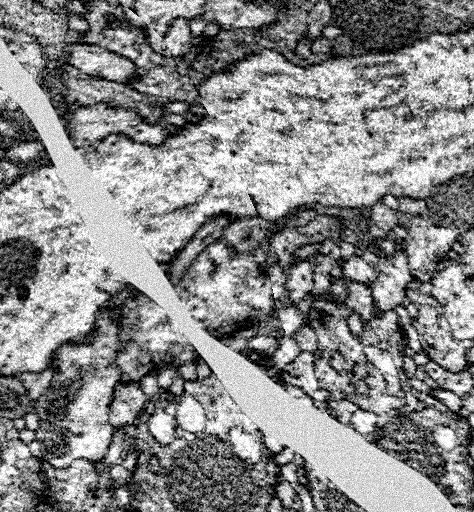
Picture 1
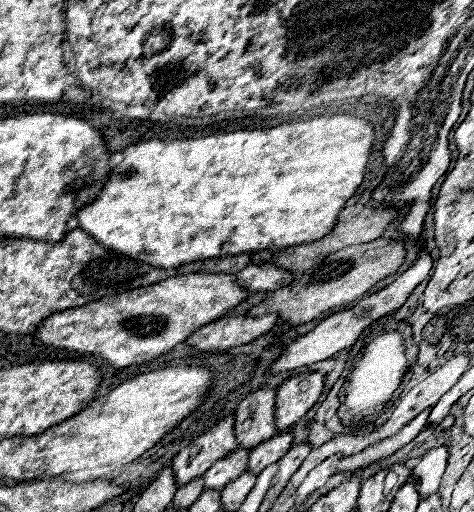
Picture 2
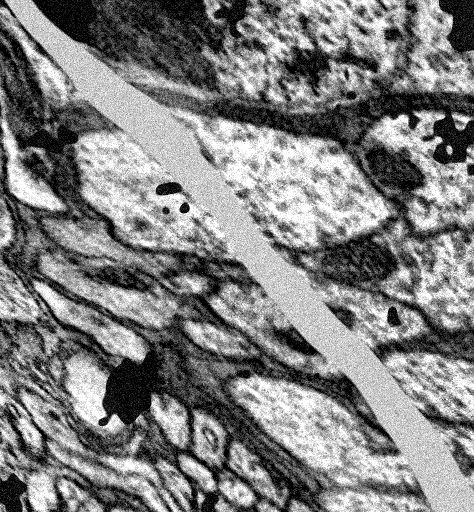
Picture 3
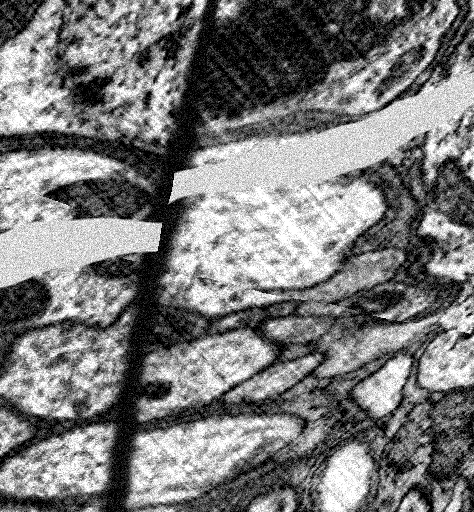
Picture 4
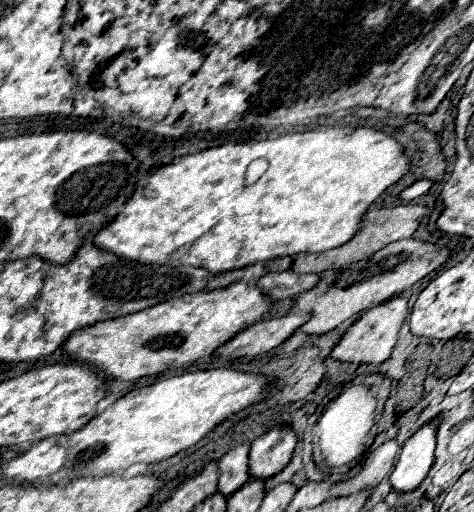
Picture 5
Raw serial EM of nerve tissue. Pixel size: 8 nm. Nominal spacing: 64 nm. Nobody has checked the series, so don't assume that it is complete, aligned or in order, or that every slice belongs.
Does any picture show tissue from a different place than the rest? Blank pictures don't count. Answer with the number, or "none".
1

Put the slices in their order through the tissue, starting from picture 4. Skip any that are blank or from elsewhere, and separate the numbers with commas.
4, 5, 3, 2

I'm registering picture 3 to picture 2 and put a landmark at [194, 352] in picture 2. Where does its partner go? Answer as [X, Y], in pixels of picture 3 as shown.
[265, 364]

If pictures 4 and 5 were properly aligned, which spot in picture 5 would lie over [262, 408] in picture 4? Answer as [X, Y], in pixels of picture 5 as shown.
[265, 360]

